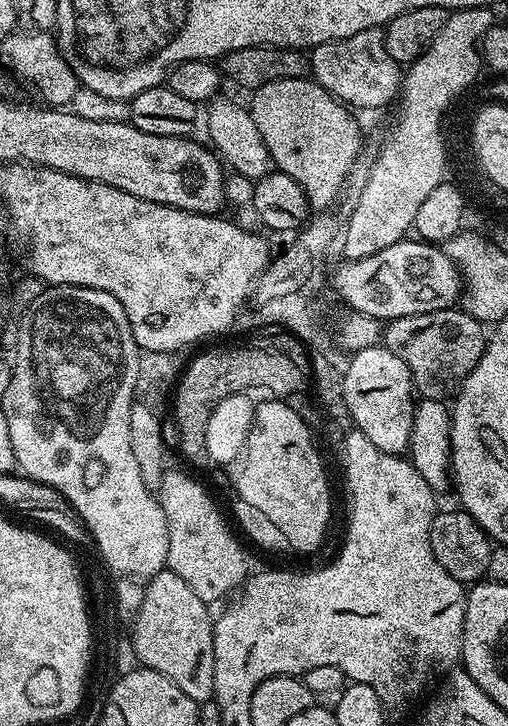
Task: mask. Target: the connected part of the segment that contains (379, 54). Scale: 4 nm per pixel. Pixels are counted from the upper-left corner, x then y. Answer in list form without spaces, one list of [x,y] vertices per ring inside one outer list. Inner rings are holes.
[[[383,27],[358,30],[358,34],[350,34],[350,38],[331,40],[311,49],[310,76],[353,110],[384,108],[399,97],[402,87],[402,65],[390,56]]]

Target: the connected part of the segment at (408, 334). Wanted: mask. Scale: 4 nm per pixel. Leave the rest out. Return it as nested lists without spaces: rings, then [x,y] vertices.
[[[460,306],[390,320],[382,328],[383,347],[406,362],[412,387],[425,400],[444,400],[444,392],[455,393],[482,358],[485,343],[485,325]]]

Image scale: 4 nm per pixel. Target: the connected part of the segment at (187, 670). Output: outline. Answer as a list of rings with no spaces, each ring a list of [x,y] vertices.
[[[165,570],[157,572],[147,581],[141,610],[130,624],[132,627],[130,643],[136,651],[137,661],[143,667],[170,678],[170,682],[174,682],[178,686],[178,690],[182,690],[182,694],[186,694],[197,702],[213,699],[214,638],[212,637],[212,626],[214,620],[211,615],[208,617],[208,612],[210,612],[209,605],[201,602],[198,594],[194,594],[194,590],[190,590],[190,586],[186,586],[186,582],[182,582],[182,578],[178,578],[178,574]]]

